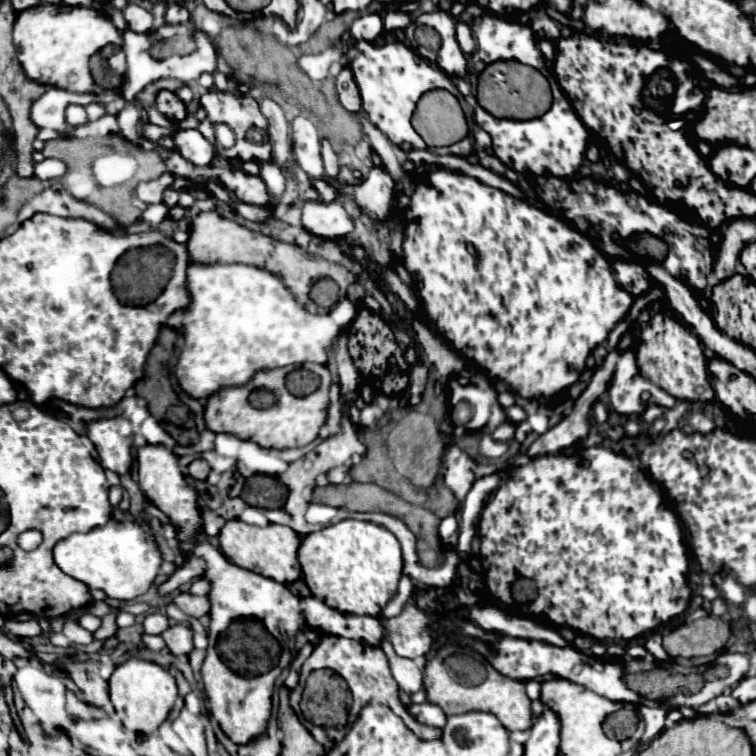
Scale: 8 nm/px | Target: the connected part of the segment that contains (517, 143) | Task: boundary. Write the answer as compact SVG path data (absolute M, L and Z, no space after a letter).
M556 87L556 95L554 95L554 103L552 103L550 111L538 119L530 119L530 121L496 119L488 111L484 111L480 105L474 109L474 113L476 113L476 123L484 131L490 133L492 149L494 149L496 157L506 167L510 167L518 173L530 171L530 173L542 175L542 173L550 171L556 177L569 178L580 169L580 165L584 161L584 153L588 147L588 129L578 119L578 115L574 115L570 101L566 99L566 95L562 91L558 91L558 87Z

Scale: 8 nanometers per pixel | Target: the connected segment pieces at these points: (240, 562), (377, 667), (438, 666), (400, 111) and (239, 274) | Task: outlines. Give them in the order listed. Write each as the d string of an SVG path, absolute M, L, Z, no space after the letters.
M232 519L220 531L220 549L234 565L270 577L282 585L292 585L302 575L296 559L298 547L300 547L300 537L286 525L256 527L240 519Z
M324 635L322 641L320 641L320 647L316 647L316 651L304 661L302 671L300 671L300 681L304 681L310 671L324 669L324 667L330 667L330 665L336 665L336 673L346 679L346 683L348 683L348 687L350 687L350 691L354 695L354 705L352 705L352 711L350 711L350 721L354 721L358 717L358 713L360 713L360 709L364 705L376 701L380 705L390 707L396 715L400 715L402 721L406 723L406 727L412 729L420 739L426 739L426 741L442 739L442 729L418 723L408 713L408 709L402 705L402 701L398 697L398 683L394 681L394 677L390 673L390 663L388 663L388 659L386 659L386 655L384 655L384 651L380 647L364 647L362 643L358 643L354 639L342 639L342 637Z
M436 655L432 661L426 663L424 667L424 689L428 693L428 701L436 703L442 707L442 711L446 715L454 715L454 713L468 713L468 711L486 711L492 713L500 719L500 723L508 729L508 731L526 731L532 727L532 709L530 709L530 699L526 695L526 687L522 681L512 681L506 679L504 675L500 675L490 663L488 663L488 677L482 685L478 687L464 687L458 685L446 671L444 659L440 655Z
M368 41L356 43L358 55L350 63L354 81L362 95L362 109L368 113L370 121L400 149L426 149L426 143L422 137L412 129L410 117L416 107L416 101L422 97L422 93L430 89L446 89L452 95L460 99L460 91L456 89L456 83L452 77L448 77L440 67L426 61L412 49L408 49L404 43L386 43L382 47L376 47Z
M192 263L188 267L188 289L192 295L190 307L184 309L184 349L176 365L180 387L194 399L208 399L218 389L238 387L248 383L256 371L300 365L306 361L326 363L328 351L340 333L330 315L310 313L296 301L292 291L270 271L250 265L208 265Z

